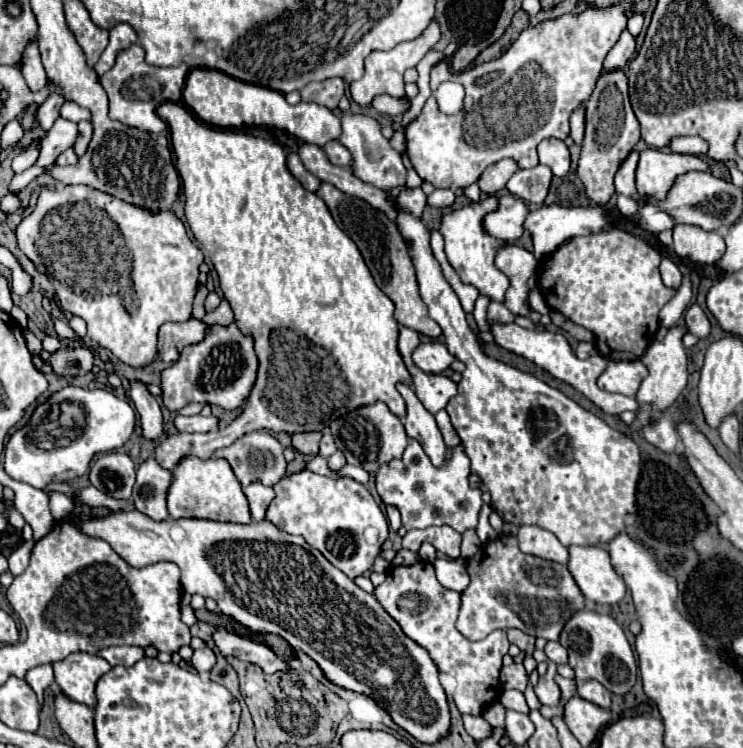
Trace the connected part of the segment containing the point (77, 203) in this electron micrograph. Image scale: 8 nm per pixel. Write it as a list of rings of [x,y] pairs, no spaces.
[[[88,185],[42,189],[36,209],[16,227],[16,239],[20,251],[28,257],[32,255],[38,269],[42,269],[42,265],[48,267],[60,307],[82,317],[88,325],[88,337],[132,367],[144,367],[156,359],[158,329],[166,321],[190,319],[204,253],[194,245],[184,223],[170,209],[154,213]]]

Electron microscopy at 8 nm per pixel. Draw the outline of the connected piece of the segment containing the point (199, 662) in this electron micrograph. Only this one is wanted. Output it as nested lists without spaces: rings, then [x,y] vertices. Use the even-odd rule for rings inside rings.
[[[210,647],[194,649],[194,655],[192,655],[190,663],[192,663],[192,667],[194,667],[200,675],[206,675],[206,673],[214,667],[214,663],[216,663],[216,655],[214,655],[214,651],[212,651]]]

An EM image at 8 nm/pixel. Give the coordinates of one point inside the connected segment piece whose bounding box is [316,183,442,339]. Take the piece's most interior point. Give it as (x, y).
(383, 248)

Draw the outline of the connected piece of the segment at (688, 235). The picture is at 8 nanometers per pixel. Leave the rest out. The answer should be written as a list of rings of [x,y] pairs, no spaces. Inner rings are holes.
[[[678,225],[674,229],[674,251],[692,263],[714,265],[724,255],[724,239],[716,231],[704,231],[694,225]]]

